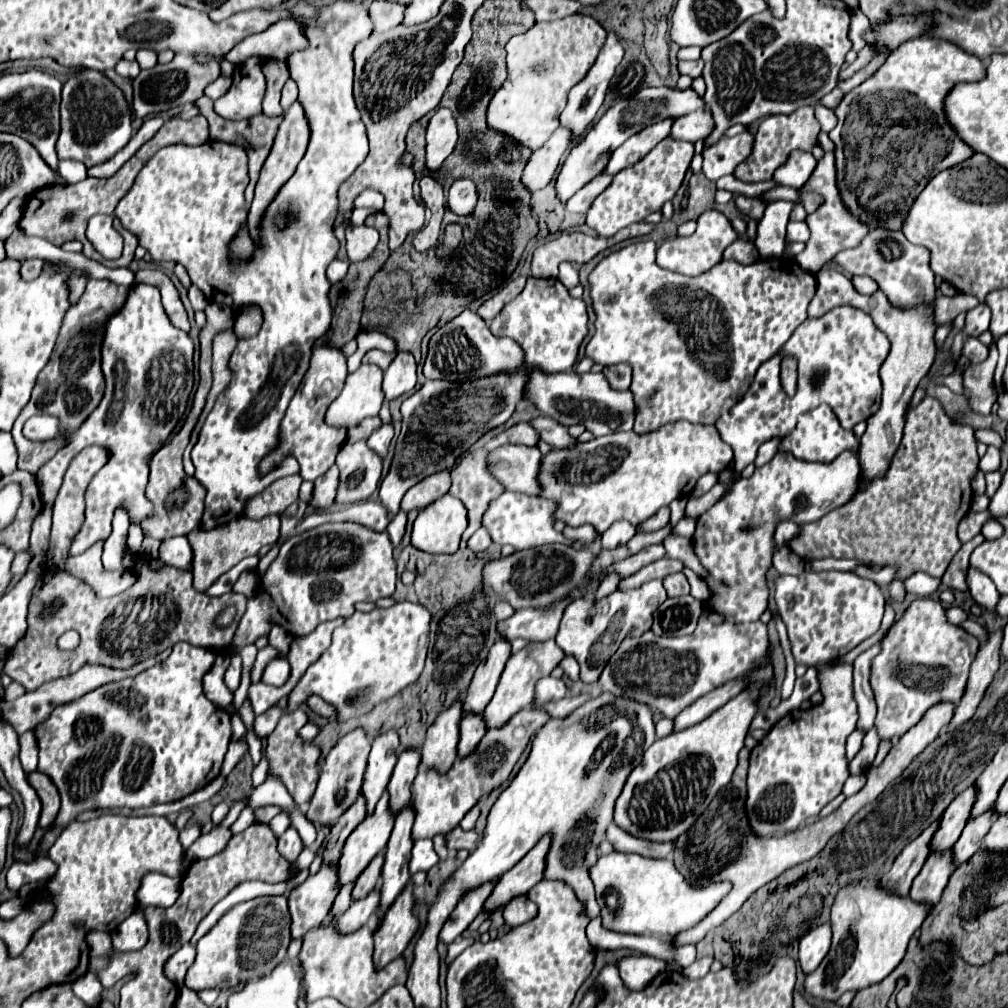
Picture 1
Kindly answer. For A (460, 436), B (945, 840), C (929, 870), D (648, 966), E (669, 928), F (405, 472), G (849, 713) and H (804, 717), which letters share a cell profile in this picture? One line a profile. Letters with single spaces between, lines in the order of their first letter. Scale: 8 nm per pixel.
A F
B
C
D
E
G H

